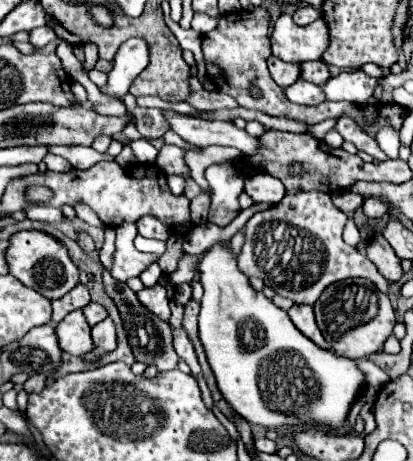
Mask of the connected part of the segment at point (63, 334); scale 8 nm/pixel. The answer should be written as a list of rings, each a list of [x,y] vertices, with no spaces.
[[[82,310],[70,312],[62,320],[56,326],[56,336],[58,336],[60,348],[72,356],[84,356],[94,348],[92,336],[90,336],[90,326],[88,326]]]

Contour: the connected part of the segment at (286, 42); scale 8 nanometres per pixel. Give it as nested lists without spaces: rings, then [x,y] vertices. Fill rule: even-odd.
[[[299,2],[286,8],[274,24],[272,30],[272,54],[284,62],[306,62],[320,60],[324,50],[328,48],[328,28],[322,18],[300,28],[292,22],[292,12],[307,6],[307,2]]]

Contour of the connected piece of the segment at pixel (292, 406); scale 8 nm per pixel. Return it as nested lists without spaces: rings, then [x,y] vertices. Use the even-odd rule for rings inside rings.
[[[228,240],[216,242],[208,248],[198,264],[200,282],[204,286],[198,330],[222,396],[250,424],[268,428],[302,424],[322,424],[330,430],[342,428],[350,406],[354,404],[358,392],[364,386],[364,374],[356,368],[354,360],[338,356],[332,350],[322,350],[312,340],[308,340],[300,330],[294,328],[292,320],[284,310],[280,310],[262,292],[256,292],[250,286],[248,278],[238,270],[236,254],[228,248],[228,244]]]

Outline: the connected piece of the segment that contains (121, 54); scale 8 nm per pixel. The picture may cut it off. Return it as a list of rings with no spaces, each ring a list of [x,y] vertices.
[[[142,38],[126,40],[116,52],[114,68],[108,74],[108,84],[100,90],[112,98],[124,98],[130,90],[132,80],[148,66],[148,62],[148,42],[144,42]]]

